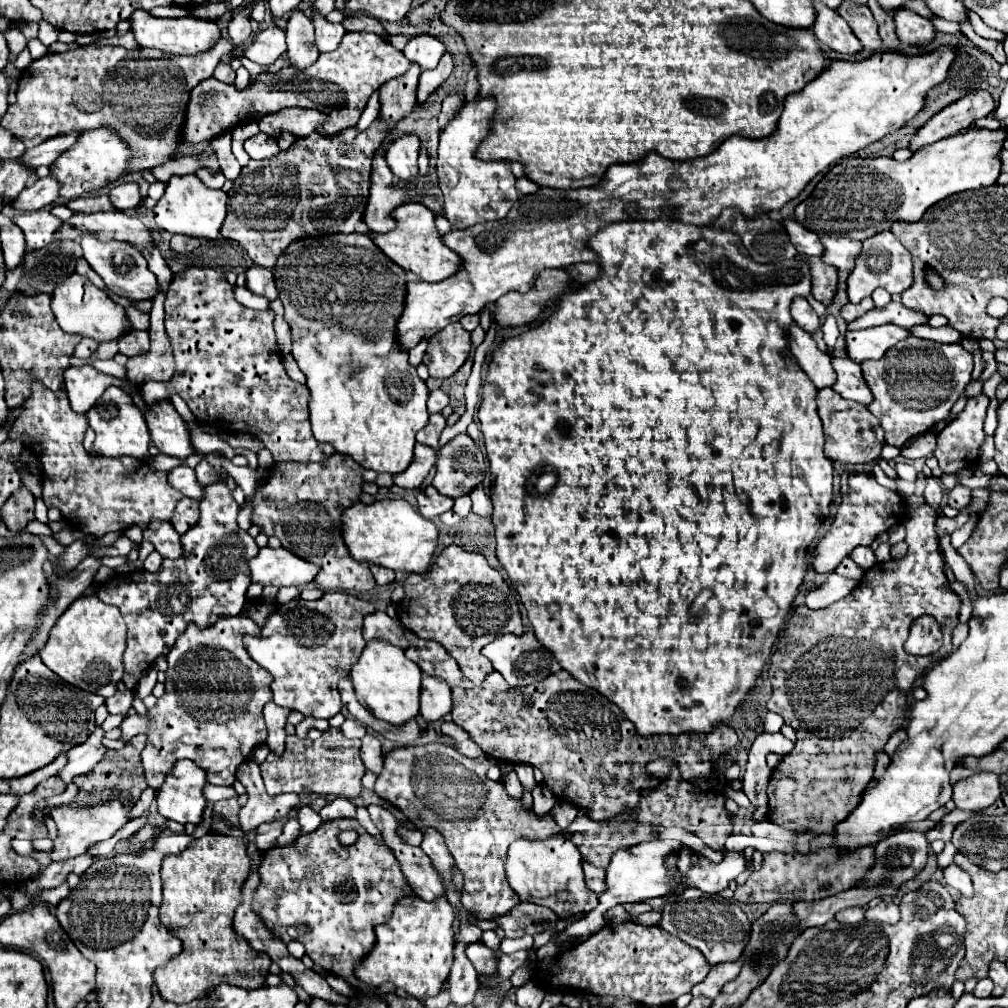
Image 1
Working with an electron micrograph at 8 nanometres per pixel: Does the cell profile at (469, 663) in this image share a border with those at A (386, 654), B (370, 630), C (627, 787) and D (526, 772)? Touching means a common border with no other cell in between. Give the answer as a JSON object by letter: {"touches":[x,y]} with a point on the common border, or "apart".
{"A":"apart","B":{"touches":[401,624]},"C":{"touches":[441,645]},"D":"apart"}

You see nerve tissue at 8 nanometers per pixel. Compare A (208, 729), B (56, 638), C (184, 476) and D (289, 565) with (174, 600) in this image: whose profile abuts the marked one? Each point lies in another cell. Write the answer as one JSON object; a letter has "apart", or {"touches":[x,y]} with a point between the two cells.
{"A":{"touches":[201,628]},"B":{"touches":[125,630]},"C":{"touches":[203,494]},"D":{"touches":[249,564]}}

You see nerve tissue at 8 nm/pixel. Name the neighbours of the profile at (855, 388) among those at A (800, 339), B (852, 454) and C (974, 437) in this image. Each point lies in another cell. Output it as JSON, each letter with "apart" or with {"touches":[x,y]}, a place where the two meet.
{"A":{"touches":[834,371]},"B":{"touches":[847,398]},"C":"apart"}

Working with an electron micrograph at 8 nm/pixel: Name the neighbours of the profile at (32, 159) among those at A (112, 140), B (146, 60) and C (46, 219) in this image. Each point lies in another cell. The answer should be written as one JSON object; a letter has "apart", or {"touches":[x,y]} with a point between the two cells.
{"A":{"touches":[67,148]},"B":{"touches":[52,137]},"C":"apart"}

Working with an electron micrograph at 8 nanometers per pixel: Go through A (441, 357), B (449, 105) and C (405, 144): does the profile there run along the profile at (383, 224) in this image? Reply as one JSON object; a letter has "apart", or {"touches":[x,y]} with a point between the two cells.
{"A":"apart","B":"apart","C":{"touches":[390,168]}}

